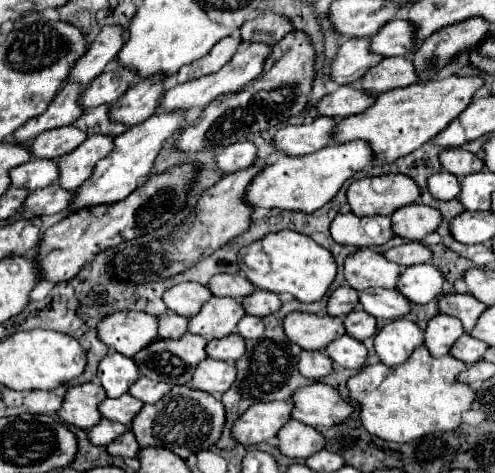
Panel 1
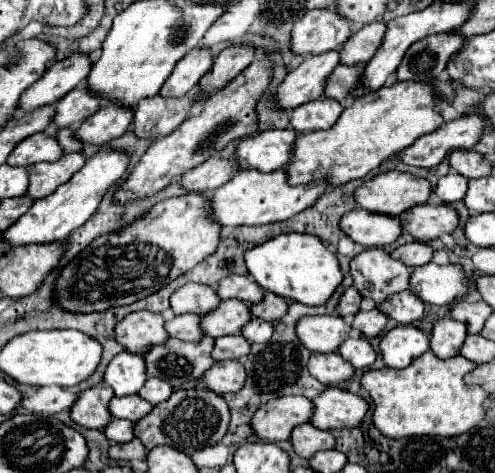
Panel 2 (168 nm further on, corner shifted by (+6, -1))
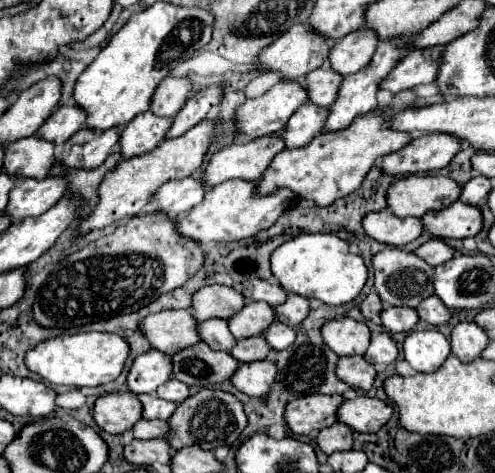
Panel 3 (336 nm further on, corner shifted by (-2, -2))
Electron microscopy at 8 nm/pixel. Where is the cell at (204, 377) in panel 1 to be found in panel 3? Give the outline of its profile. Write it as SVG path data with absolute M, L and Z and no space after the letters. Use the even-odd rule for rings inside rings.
M272 360L240 364L236 374L232 376L232 384L240 392L256 398L266 396L268 390L272 388L272 382L276 382L276 364Z

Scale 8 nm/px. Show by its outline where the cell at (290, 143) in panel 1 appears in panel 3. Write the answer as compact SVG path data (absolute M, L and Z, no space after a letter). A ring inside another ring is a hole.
M262 136L250 142L230 144L210 158L202 174L202 182L208 188L214 188L226 180L256 182L270 166L272 158L282 150L284 142L278 136Z

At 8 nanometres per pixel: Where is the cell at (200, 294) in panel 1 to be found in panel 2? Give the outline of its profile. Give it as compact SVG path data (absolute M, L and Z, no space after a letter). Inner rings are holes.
M188 283L188 285L180 287L176 293L172 293L172 297L170 297L170 305L176 315L180 315L180 313L206 315L212 309L216 309L218 303L220 303L220 297L216 295L216 291L212 287L200 285L200 283Z

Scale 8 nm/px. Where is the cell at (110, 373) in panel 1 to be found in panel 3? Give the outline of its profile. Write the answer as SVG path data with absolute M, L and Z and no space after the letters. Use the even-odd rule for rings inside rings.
M150 350L138 356L128 374L128 388L134 394L152 394L158 386L172 378L172 356Z

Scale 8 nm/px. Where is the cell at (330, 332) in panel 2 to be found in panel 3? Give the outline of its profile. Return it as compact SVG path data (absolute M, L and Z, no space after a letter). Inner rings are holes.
M338 318L326 322L322 336L338 356L364 354L370 344L370 328L366 322L358 322L354 318Z

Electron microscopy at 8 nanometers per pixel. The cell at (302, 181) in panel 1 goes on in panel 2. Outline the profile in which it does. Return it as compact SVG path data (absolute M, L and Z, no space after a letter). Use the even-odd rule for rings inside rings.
M248 169L238 171L226 185L216 189L212 193L210 207L216 221L220 221L222 225L266 225L298 215L300 211L312 207L326 191L328 185L324 185L324 181L300 187L288 185L288 173L284 173L284 169L272 173L260 173L258 169Z

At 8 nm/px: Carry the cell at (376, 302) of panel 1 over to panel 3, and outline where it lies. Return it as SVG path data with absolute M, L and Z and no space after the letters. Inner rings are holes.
M430 296L426 300L422 300L422 304L416 308L418 316L434 326L440 326L440 324L446 324L450 320L450 310L440 302L440 298L436 296Z

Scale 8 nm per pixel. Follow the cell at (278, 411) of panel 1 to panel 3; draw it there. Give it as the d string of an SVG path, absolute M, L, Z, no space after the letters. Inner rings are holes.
M312 394L298 398L286 408L286 422L296 436L312 436L322 428L338 422L336 410L344 402L342 396Z

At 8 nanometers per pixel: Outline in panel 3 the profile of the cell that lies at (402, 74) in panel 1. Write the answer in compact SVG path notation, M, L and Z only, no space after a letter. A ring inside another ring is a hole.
M318 68L312 74L306 74L304 82L300 82L300 86L304 86L304 90L308 92L308 100L316 106L328 108L338 94L342 76L336 74L330 68Z

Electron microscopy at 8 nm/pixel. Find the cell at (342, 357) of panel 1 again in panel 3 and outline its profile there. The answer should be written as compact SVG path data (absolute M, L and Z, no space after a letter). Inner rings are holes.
M382 332L372 336L370 348L366 350L364 358L376 366L388 366L398 358L398 346L396 342L390 338L390 334Z

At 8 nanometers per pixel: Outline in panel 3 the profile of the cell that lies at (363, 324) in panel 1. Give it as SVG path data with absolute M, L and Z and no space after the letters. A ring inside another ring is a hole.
M390 306L390 308L382 310L380 318L382 318L382 324L386 326L386 330L390 330L390 332L412 332L420 320L414 308L404 308L404 306L400 306L400 308Z

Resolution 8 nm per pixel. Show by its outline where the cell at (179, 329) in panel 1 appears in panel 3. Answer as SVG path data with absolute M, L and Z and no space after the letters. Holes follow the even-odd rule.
M212 318L206 322L200 322L200 336L204 338L204 342L212 348L212 350L224 350L230 352L232 346L236 346L236 338L232 336L228 322L220 320L220 318Z

